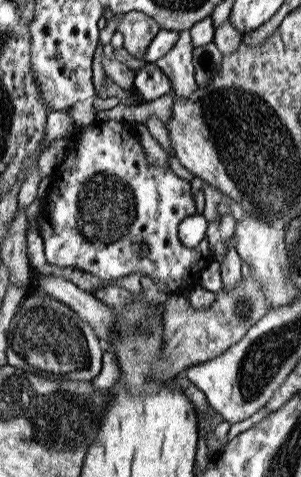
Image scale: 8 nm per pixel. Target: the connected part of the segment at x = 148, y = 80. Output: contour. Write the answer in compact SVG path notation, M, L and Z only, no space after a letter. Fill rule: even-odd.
M154 62L146 63L134 73L134 92L140 101L149 102L172 91L169 78Z

